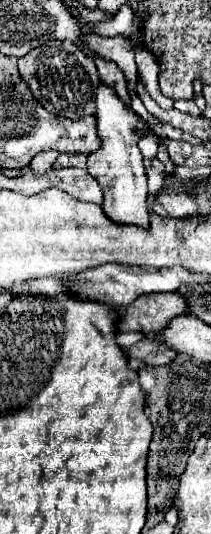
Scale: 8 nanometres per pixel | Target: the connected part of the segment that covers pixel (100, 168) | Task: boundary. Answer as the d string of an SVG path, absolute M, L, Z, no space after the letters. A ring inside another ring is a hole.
M100 84L96 94L96 120L102 138L102 148L88 156L88 172L98 180L98 184L108 190L108 218L120 224L148 224L146 212L146 172L142 164L142 154L138 150L136 130L144 128L144 122L138 114L128 110L112 88Z

